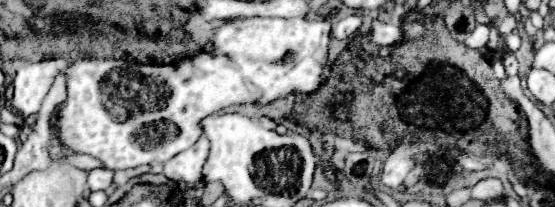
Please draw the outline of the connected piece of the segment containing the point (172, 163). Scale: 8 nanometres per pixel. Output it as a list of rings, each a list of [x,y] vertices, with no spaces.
[[[200,137],[190,149],[166,161],[162,173],[170,181],[176,181],[176,183],[184,181],[188,185],[196,185],[202,181],[202,165],[206,155],[208,155],[208,139]]]

